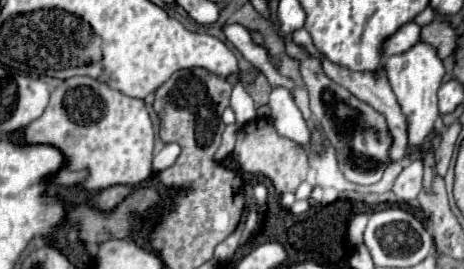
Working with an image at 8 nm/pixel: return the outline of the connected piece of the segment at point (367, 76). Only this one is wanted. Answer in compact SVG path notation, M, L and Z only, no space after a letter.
M306 29L296 31L296 33L292 35L292 41L294 41L296 45L300 45L300 47L302 47L306 53L310 53L312 57L318 57L320 63L322 63L322 71L324 71L334 83L346 87L354 97L366 101L368 105L372 105L376 111L380 111L380 113L386 117L388 127L390 127L390 133L392 133L392 137L394 137L394 145L392 145L392 149L390 149L392 161L398 161L398 159L418 159L418 161L424 161L426 153L432 149L432 139L436 137L436 131L432 131L430 137L426 137L426 145L422 145L422 149L408 149L408 141L406 141L406 117L404 117L404 113L402 113L402 109L400 109L400 105L398 105L398 101L396 101L396 97L394 97L394 93L392 93L392 89L390 89L390 83L386 81L386 71L384 71L384 67L376 69L374 73L358 73L358 71L350 71L350 69L346 69L346 67L342 67L342 65L334 65L330 59L326 59L322 53L318 53L318 49L314 49L314 43L310 41L310 35L308 35Z

